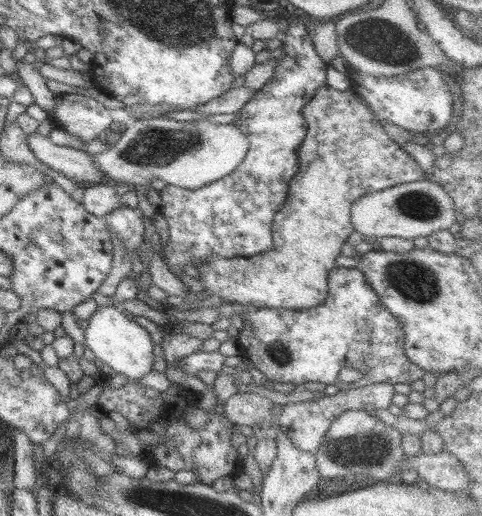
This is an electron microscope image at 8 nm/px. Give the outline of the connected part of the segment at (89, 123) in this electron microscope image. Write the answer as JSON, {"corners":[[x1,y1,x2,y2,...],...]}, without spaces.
{"corners":[[54,94,54,107,48,120,57,130,64,130,83,145,102,138,108,129,110,110,84,95]]}

